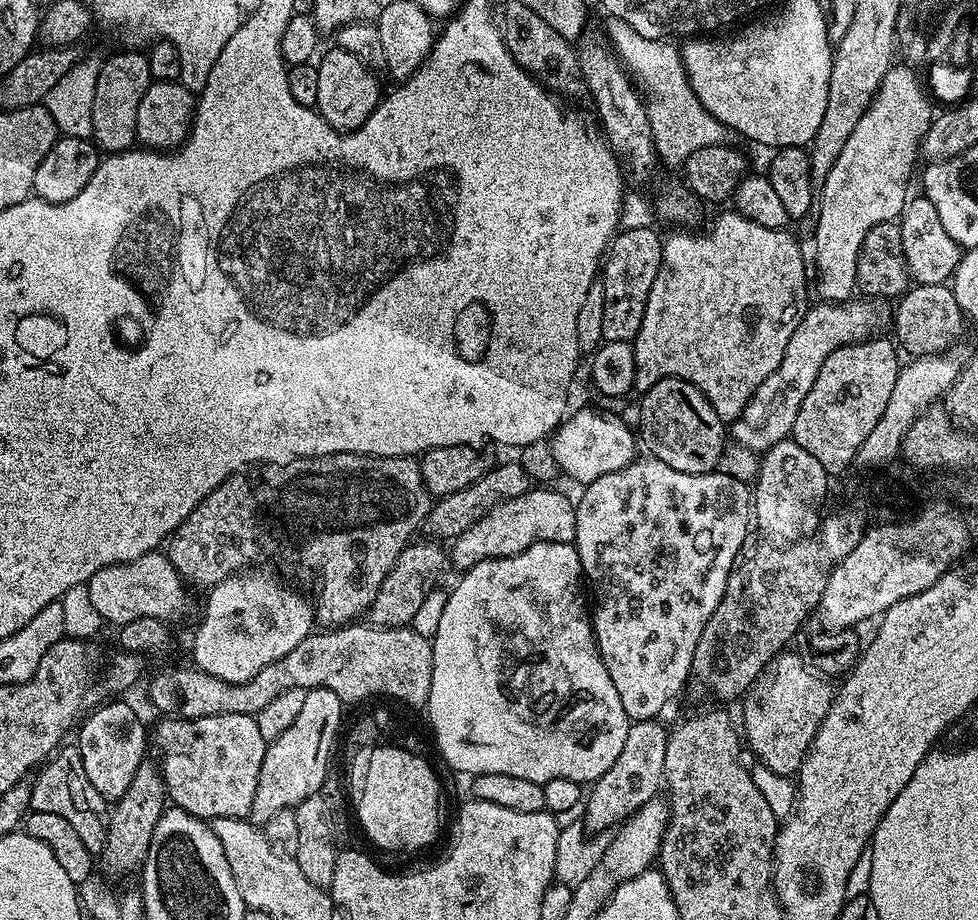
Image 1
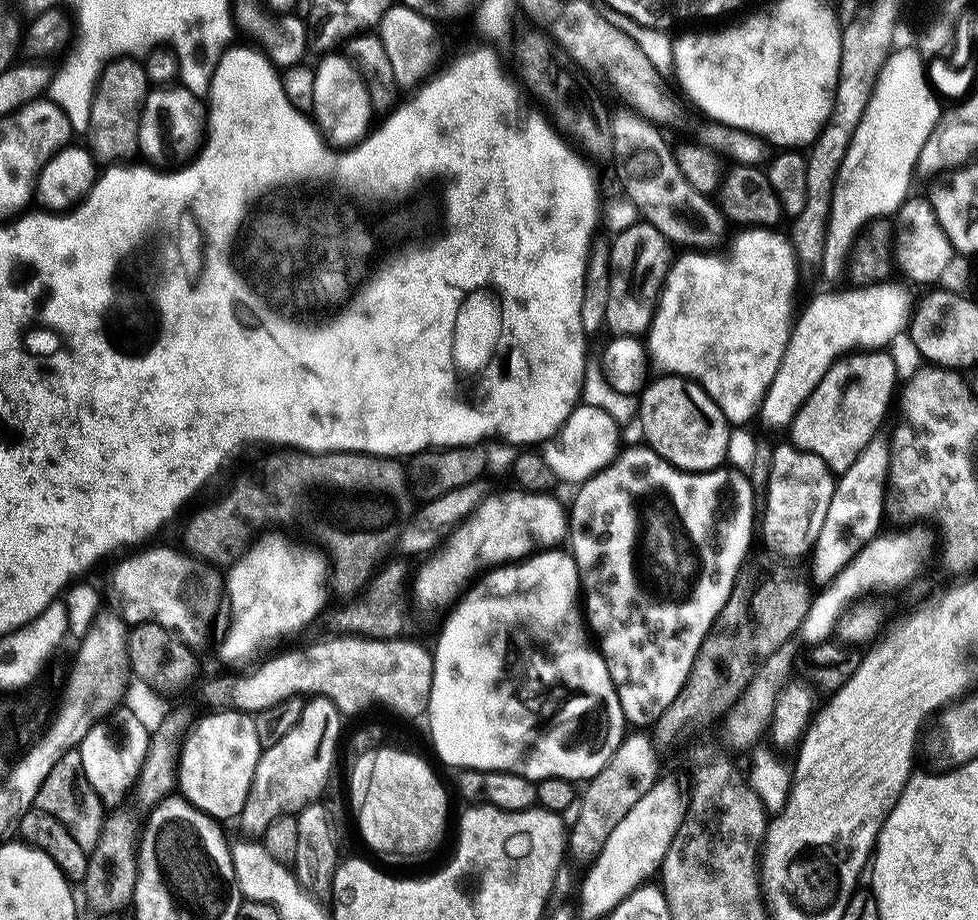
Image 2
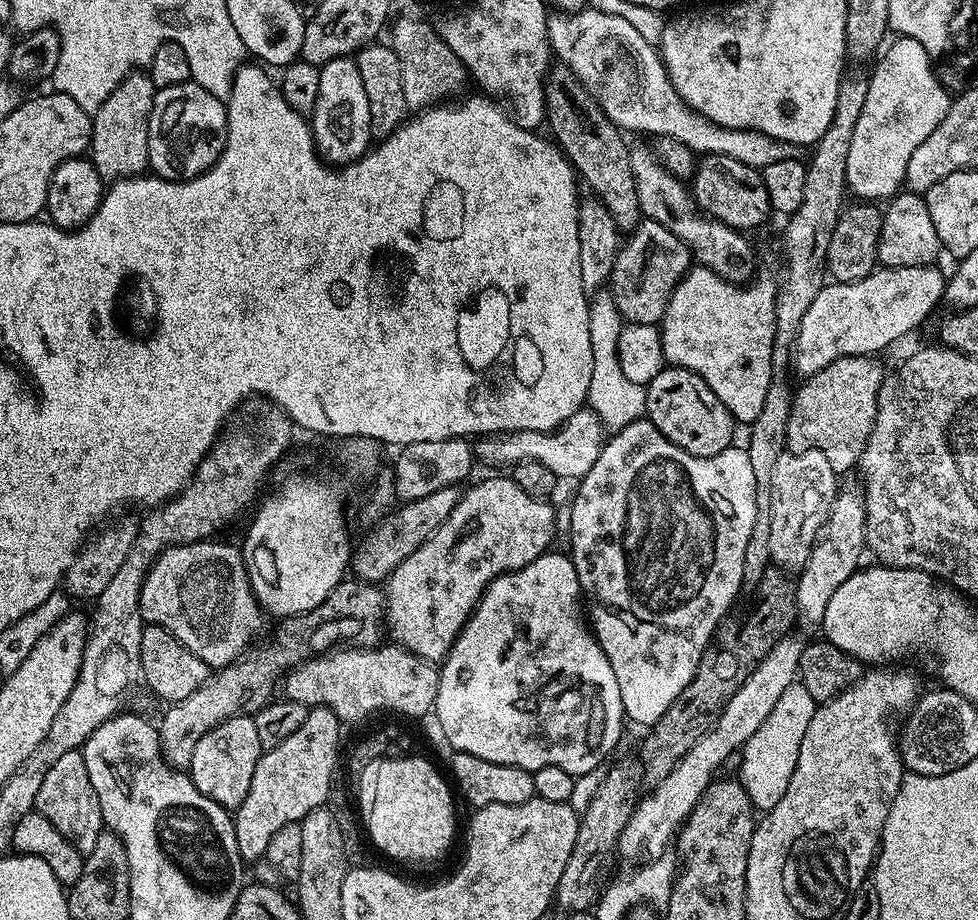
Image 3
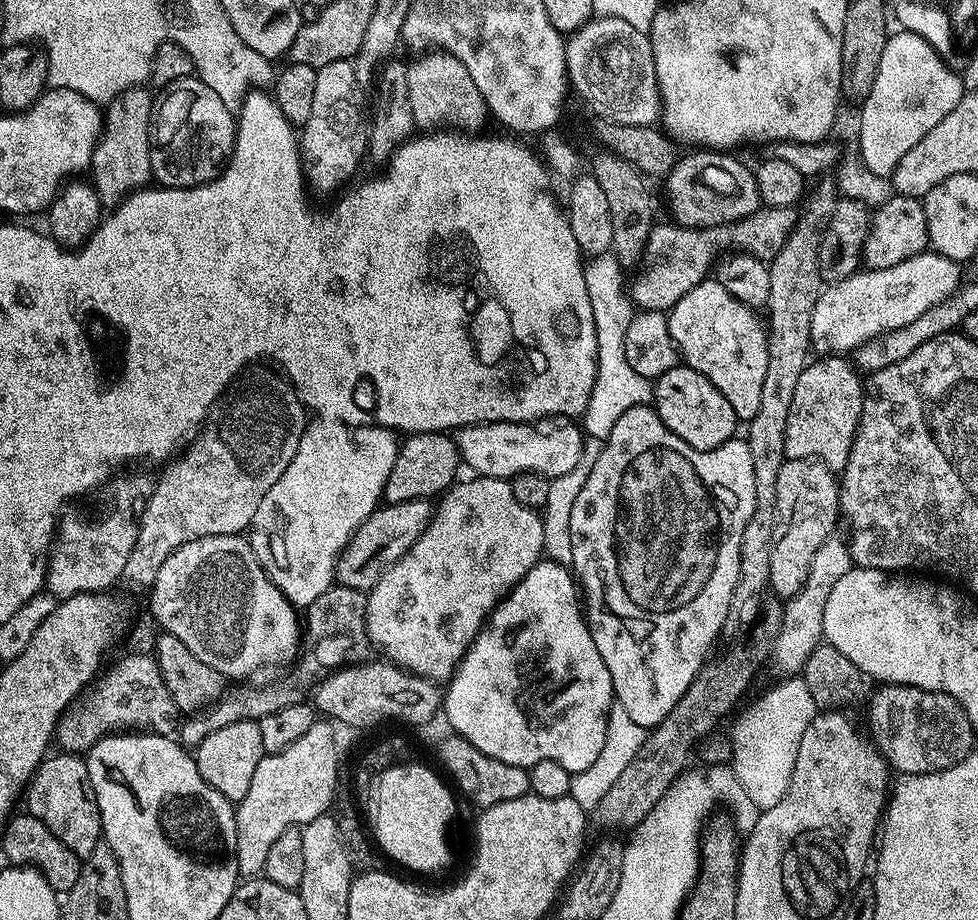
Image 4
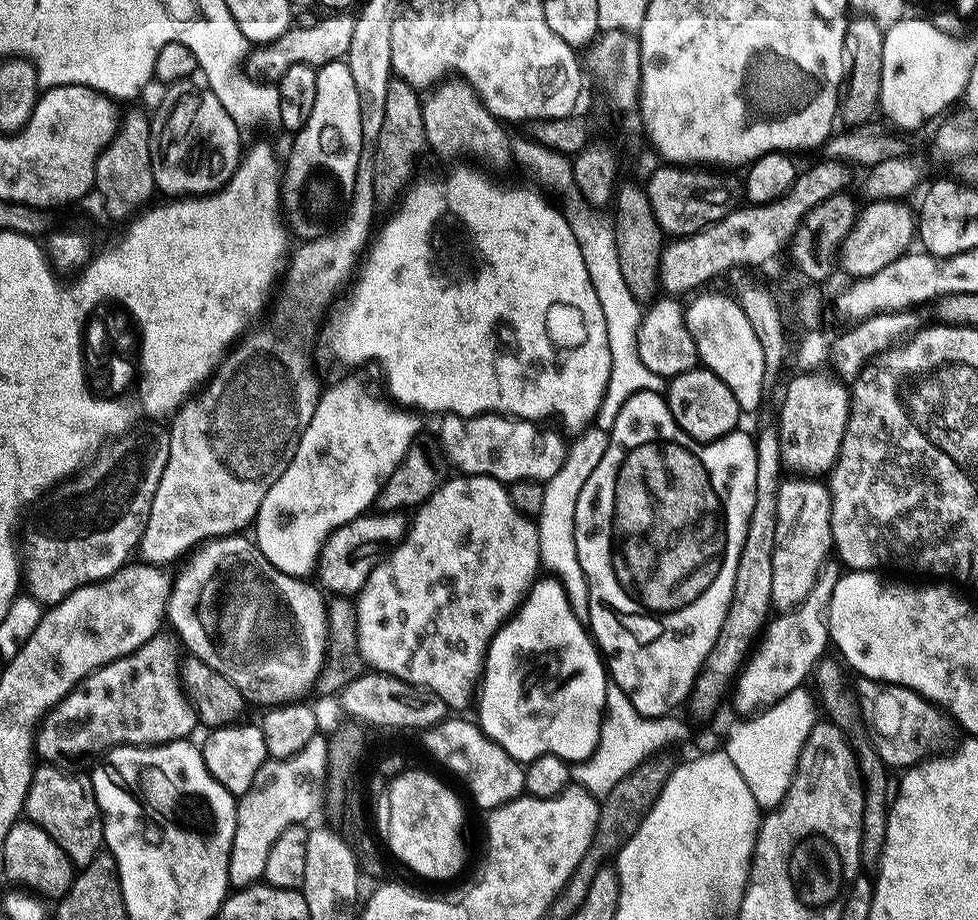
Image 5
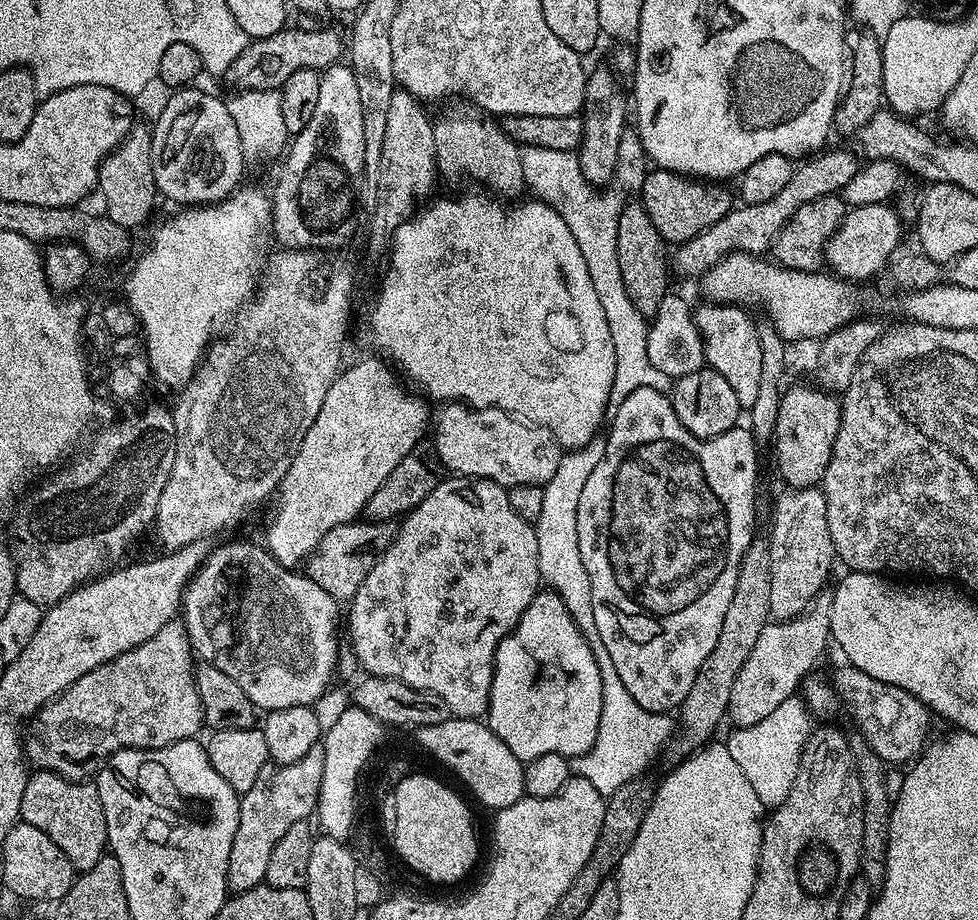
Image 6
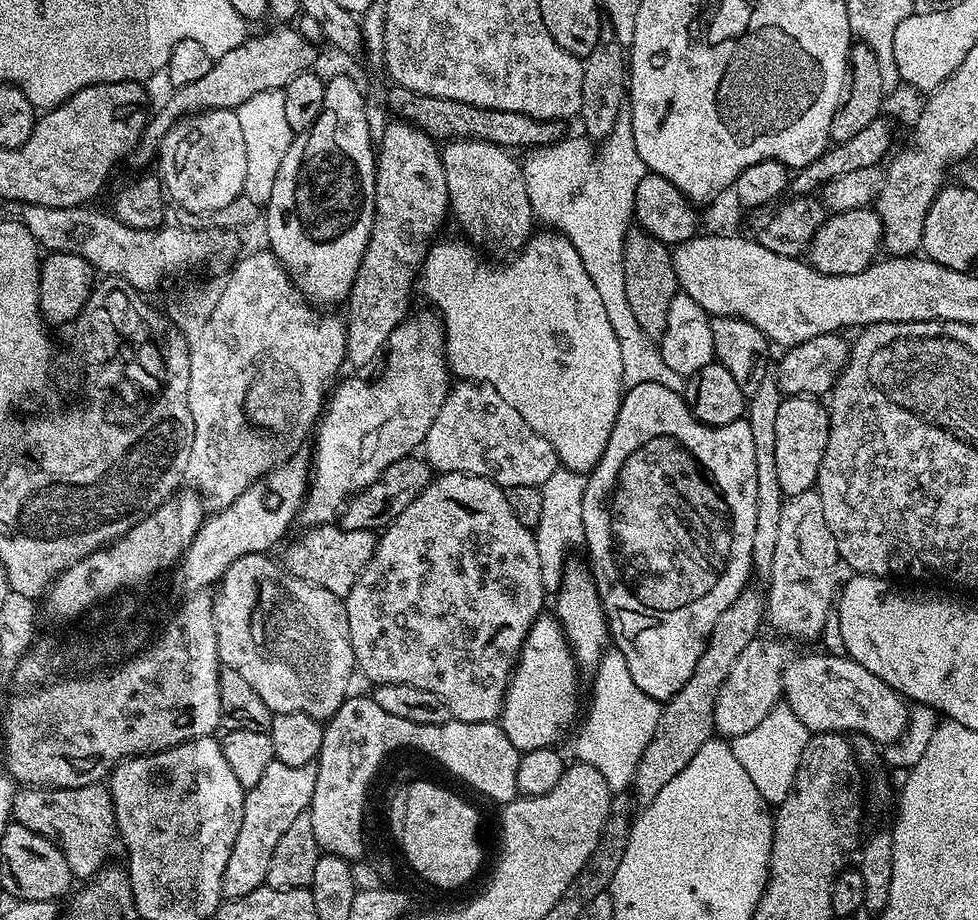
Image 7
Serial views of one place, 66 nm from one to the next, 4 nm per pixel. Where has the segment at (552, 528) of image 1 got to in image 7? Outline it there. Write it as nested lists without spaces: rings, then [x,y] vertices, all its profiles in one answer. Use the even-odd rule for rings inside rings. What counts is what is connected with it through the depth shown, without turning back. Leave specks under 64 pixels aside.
[[[445,472],[433,478],[426,490],[422,490],[422,494],[418,494],[418,498],[414,498],[414,502],[410,502],[410,506],[406,506],[406,510],[402,510],[402,514],[398,514],[398,518],[394,518],[394,522],[379,533],[376,549],[366,570],[362,570],[358,582],[354,582],[350,594],[344,600],[356,668],[364,671],[365,678],[372,680],[373,685],[405,684],[418,686],[418,690],[430,690],[430,694],[438,694],[438,698],[446,702],[448,715],[453,720],[475,724],[499,721],[516,658],[520,654],[526,634],[530,634],[530,626],[534,626],[536,619],[545,611],[544,598],[546,591],[542,582],[535,534],[533,529],[522,526],[522,522],[518,522],[517,516],[514,515],[514,510],[510,510],[507,491],[493,480],[481,476]]]

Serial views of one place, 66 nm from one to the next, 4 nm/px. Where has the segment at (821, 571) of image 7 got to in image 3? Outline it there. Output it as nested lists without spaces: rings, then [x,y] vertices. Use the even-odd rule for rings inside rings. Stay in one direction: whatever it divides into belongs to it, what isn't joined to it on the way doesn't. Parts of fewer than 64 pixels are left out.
[[[785,450],[778,462],[774,462],[774,471],[770,473],[770,554],[771,563],[777,569],[796,574],[806,566],[806,558],[810,558],[810,550],[830,514],[830,506],[836,497],[836,480],[838,474],[830,466],[826,454],[822,454],[822,450]]]

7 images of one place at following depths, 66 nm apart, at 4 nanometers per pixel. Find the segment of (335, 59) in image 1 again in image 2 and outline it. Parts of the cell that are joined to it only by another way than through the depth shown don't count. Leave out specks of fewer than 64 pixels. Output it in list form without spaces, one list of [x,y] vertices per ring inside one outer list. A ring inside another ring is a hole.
[[[328,54],[323,57],[321,64],[315,65],[316,73],[314,74],[314,106],[311,115],[314,117],[314,123],[320,130],[320,135],[337,150],[353,148],[359,144],[365,136],[368,135],[374,124],[374,113],[370,94],[364,85],[364,79],[360,77],[360,72],[356,65],[344,54]]]

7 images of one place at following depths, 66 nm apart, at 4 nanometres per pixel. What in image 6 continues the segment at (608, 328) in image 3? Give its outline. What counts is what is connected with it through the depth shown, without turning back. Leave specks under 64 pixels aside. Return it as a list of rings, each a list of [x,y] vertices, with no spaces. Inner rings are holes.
[[[542,146],[520,148],[522,174],[527,191],[541,204],[549,204],[570,226],[582,258],[586,258],[586,270],[590,270],[590,282],[598,294],[598,303],[606,313],[606,326],[610,326],[610,338],[614,342],[614,382],[612,393],[608,395],[608,407],[615,410],[626,402],[634,390],[649,388],[668,394],[672,391],[673,377],[662,374],[654,362],[650,362],[646,350],[648,324],[646,317],[634,306],[622,286],[622,269],[618,266],[618,218],[626,202],[618,189],[613,186],[597,190],[588,183],[580,169],[580,157],[576,152],[562,150],[542,150]]]

